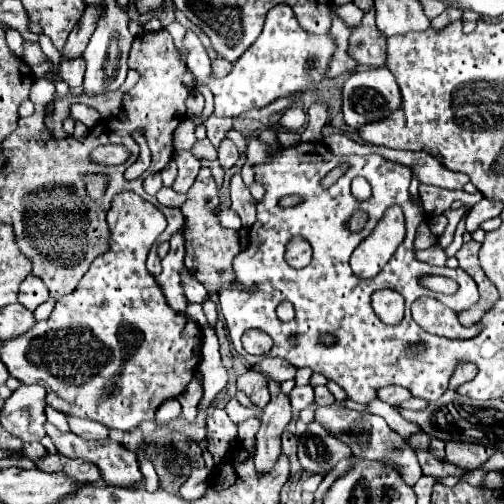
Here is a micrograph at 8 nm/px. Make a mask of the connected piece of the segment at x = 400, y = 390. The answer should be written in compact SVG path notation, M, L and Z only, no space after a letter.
M389 385L389 387L383 387L379 389L377 397L385 403L391 403L391 405L399 405L403 401L407 401L411 397L411 391L405 389L405 387L395 387L395 385Z

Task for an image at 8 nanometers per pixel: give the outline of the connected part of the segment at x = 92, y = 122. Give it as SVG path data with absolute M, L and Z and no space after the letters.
M73 103L73 105L69 107L69 111L71 111L71 117L73 117L73 119L85 123L87 127L95 127L95 125L101 121L99 111L96 111L93 107L83 105L83 103Z

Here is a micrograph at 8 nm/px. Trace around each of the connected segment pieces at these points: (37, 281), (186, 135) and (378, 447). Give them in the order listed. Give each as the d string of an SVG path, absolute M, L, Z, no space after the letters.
M27 275L19 287L19 303L29 311L35 311L37 305L49 299L49 289L37 275Z
M183 119L173 134L173 146L175 150L190 150L197 141L195 136L195 124Z
M339 403L333 405L321 405L315 409L315 421L321 423L333 437L343 441L345 445L351 447L353 455L359 459L389 459L393 461L399 469L407 485L415 485L419 479L419 461L417 455L403 443L403 439L385 423L383 417L371 415L371 413L359 413L351 411L347 407L339 407Z

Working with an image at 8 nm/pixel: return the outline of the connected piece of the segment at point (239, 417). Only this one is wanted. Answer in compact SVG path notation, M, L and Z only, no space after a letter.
M233 397L233 399L229 399L229 403L225 405L225 411L227 411L227 415L233 419L233 423L245 421L245 419L249 419L249 417L257 417L257 413L255 413L253 409L243 407L235 397Z

